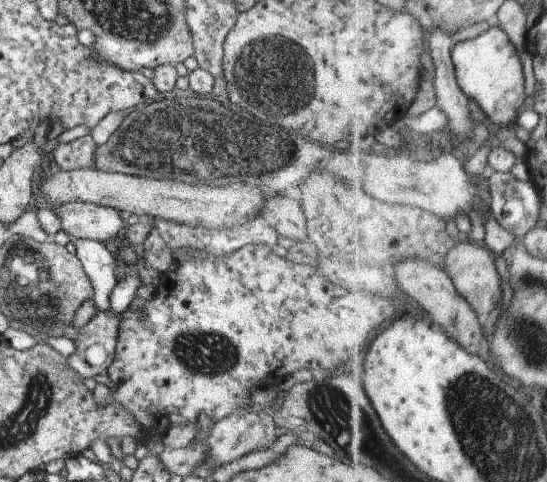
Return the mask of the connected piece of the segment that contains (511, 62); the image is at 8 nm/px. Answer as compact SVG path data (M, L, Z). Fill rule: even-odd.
M499 22L473 40L456 43L452 48L452 60L464 92L480 104L490 120L502 129L515 127L518 116L526 109L526 76L518 47L511 35L499 27Z

